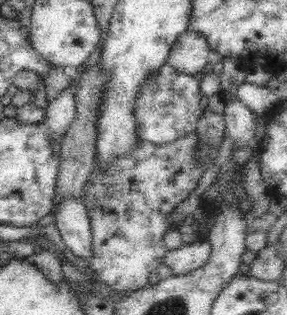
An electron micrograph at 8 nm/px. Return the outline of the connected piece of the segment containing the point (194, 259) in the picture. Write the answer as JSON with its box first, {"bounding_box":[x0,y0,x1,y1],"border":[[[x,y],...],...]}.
{"bounding_box":[162,238,211,276],"border":[[[208,238],[198,239],[190,245],[181,244],[179,249],[167,251],[162,263],[172,268],[172,276],[189,274],[208,262],[211,255],[211,244]]]}

